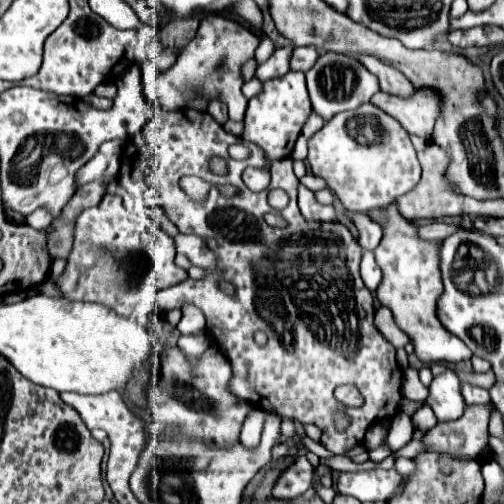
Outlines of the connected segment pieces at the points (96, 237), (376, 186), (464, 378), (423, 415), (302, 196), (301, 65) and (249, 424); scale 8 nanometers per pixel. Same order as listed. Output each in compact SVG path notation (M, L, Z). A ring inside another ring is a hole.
M104 195L96 207L84 209L76 219L68 267L56 285L72 301L104 303L116 313L128 315L144 295L156 297L158 291L188 279L188 273L176 267L174 255L174 239L160 223L128 213L120 197ZM100 261L104 261L102 269L96 265Z
M366 103L356 111L334 115L316 135L312 135L312 139L308 141L308 163L314 175L326 179L328 189L336 193L342 205L348 211L358 213L394 203L400 195L412 191L420 181L420 163L416 159L416 151L412 147L408 131L372 103ZM358 117L376 117L380 121L380 125L384 127L384 135L378 143L360 145L358 141L354 141L352 133L348 131L348 121Z
M488 371L486 373L457 372L457 375L461 382L467 382L471 385L476 385L485 389L490 389L496 382L496 377L493 371Z
M424 405L424 407L420 407L420 409L414 413L414 423L416 423L420 429L432 429L432 427L438 423L438 419L436 419L436 415L432 413L432 409L430 409L428 405Z
M298 187L298 207L306 219L312 221L336 221L336 209L332 205L320 205L310 189Z
M294 47L292 59L290 59L290 69L292 71L308 71L318 59L318 51L312 47Z
M254 409L252 415L248 417L248 421L244 421L242 435L240 435L240 443L242 443L246 449L256 449L256 445L260 443L262 423L264 423L264 413L262 413L260 409Z

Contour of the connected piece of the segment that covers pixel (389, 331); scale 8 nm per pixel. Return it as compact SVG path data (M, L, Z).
M380 307L376 311L376 317L374 317L374 325L380 329L380 333L398 349L398 347L404 347L406 343L410 343L410 337L396 325L392 313L386 309L386 307Z

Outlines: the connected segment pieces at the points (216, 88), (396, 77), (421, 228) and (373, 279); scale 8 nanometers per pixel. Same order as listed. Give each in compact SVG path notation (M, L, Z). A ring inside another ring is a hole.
M206 15L200 23L198 35L184 47L184 51L178 55L176 63L166 73L150 73L144 71L142 75L142 87L144 95L156 103L166 107L166 111L182 109L192 91L204 93L208 99L222 99L228 105L228 115L232 121L242 121L246 111L246 97L242 95L242 79L240 79L240 67L244 61L254 57L254 49L258 47L260 39L248 31L246 27L238 25L232 19L224 19L222 15Z
M354 55L370 73L374 73L380 81L380 87L384 87L386 93L392 93L392 95L400 95L400 97L406 97L406 95L412 95L412 83L408 81L408 77L404 77L404 73L400 73L398 69L392 69L392 65L380 61L378 57L372 57L372 55Z
M422 223L418 225L418 237L422 239L444 239L446 235L454 233L456 231L456 225L450 225L450 223Z
M364 251L362 263L360 263L360 275L364 279L364 285L374 293L376 287L378 287L378 283L380 283L380 279L382 279L382 271L376 265L376 259L374 259L372 251Z

